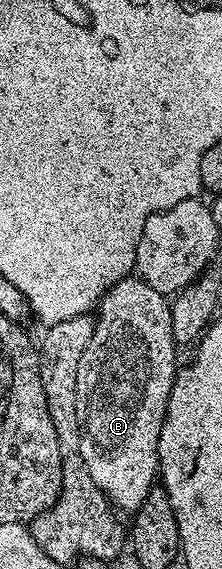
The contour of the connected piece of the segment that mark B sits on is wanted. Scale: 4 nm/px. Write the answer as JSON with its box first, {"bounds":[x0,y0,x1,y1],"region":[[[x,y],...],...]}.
{"bounds":[75,277,177,513],"region":[[[128,277],[109,288],[97,304],[93,337],[81,353],[75,378],[75,404],[79,414],[79,448],[89,477],[120,512],[133,513],[156,486],[159,474],[159,434],[167,398],[175,380],[177,344],[171,332],[171,303],[138,277]]]}

